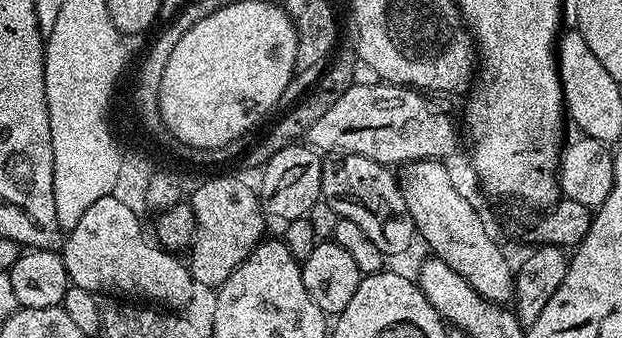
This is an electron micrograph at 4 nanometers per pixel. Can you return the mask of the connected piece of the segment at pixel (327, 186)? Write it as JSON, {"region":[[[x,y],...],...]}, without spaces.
{"region":[[[329,154],[321,161],[321,199],[325,200],[337,217],[355,222],[363,234],[379,246],[387,258],[401,256],[415,241],[415,229],[411,214],[407,214],[407,202],[403,202],[401,186],[386,165],[371,158],[355,154]]]}

